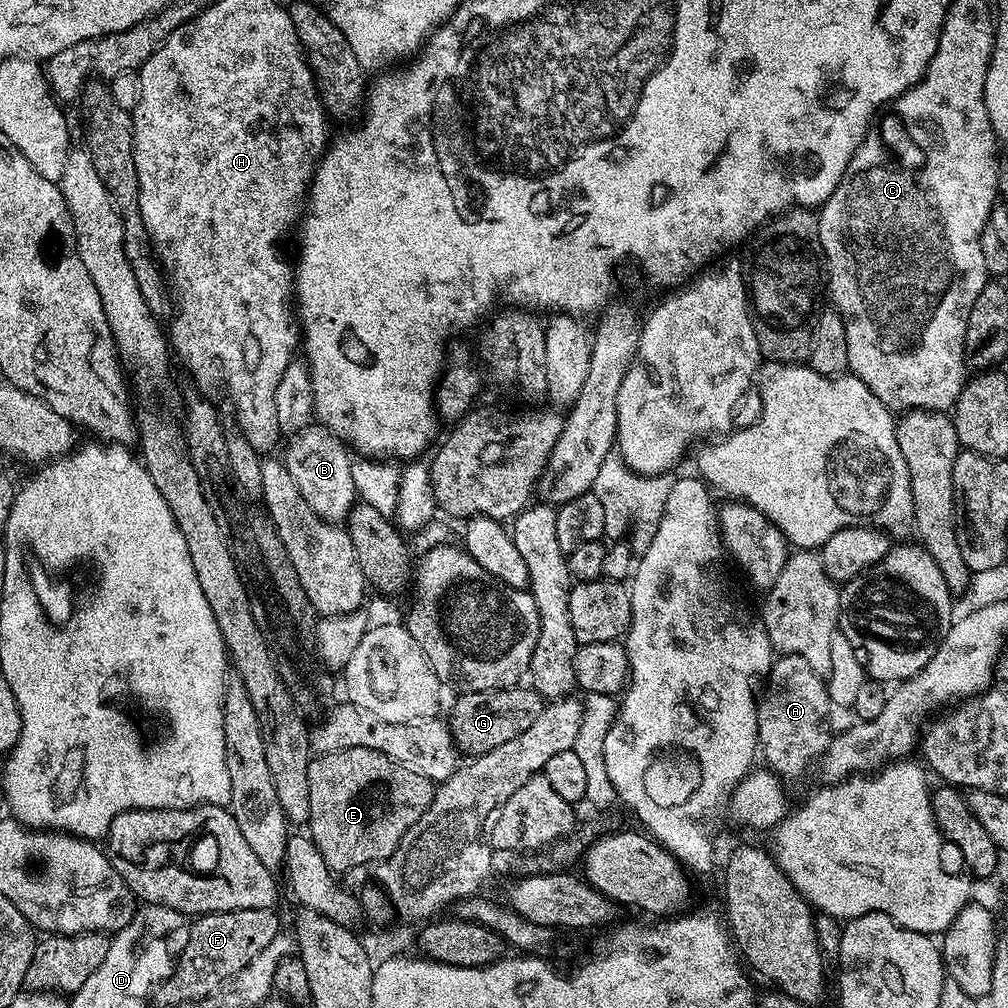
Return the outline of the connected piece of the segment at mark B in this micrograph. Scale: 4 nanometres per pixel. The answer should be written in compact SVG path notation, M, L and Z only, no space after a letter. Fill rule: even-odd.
M316 422L295 433L289 440L292 441L288 445L283 445L282 459L286 470L290 470L290 478L294 478L298 490L302 490L302 498L306 498L310 510L330 524L347 521L358 497L352 473L354 460L348 457L349 449L345 441L339 440L333 432Z

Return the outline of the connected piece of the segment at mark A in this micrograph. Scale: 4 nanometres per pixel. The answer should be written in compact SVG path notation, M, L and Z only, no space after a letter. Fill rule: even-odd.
M777 655L766 677L774 678L776 688L770 696L765 696L766 702L758 702L762 706L762 714L755 716L758 718L758 748L763 763L785 781L802 775L828 751L828 686L825 677L814 678L814 674L806 658Z

